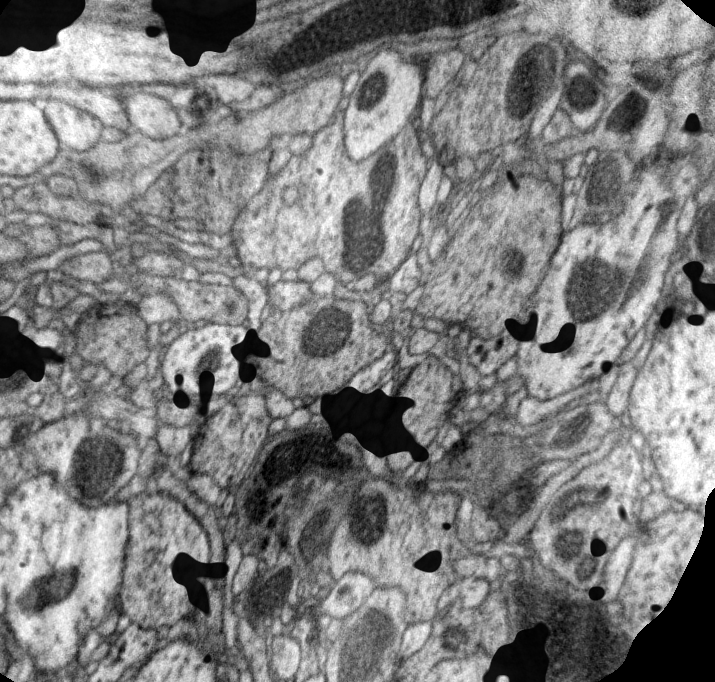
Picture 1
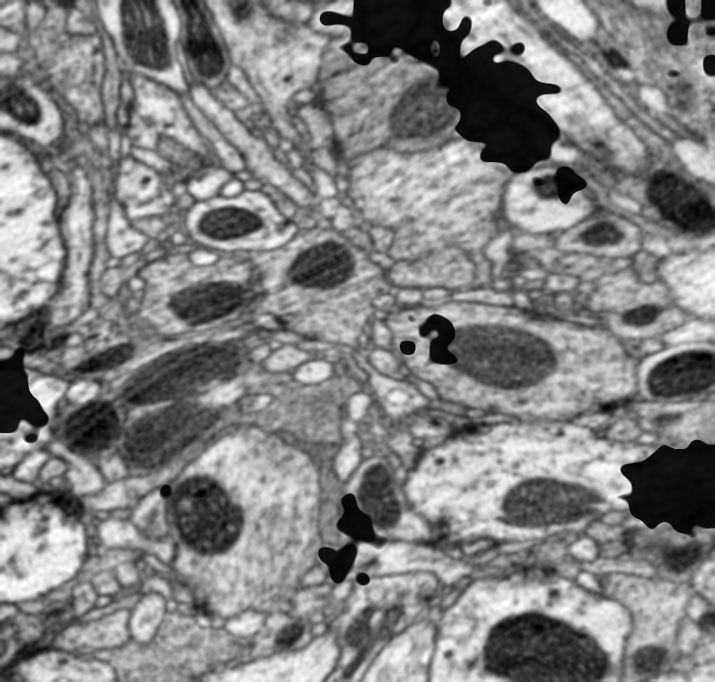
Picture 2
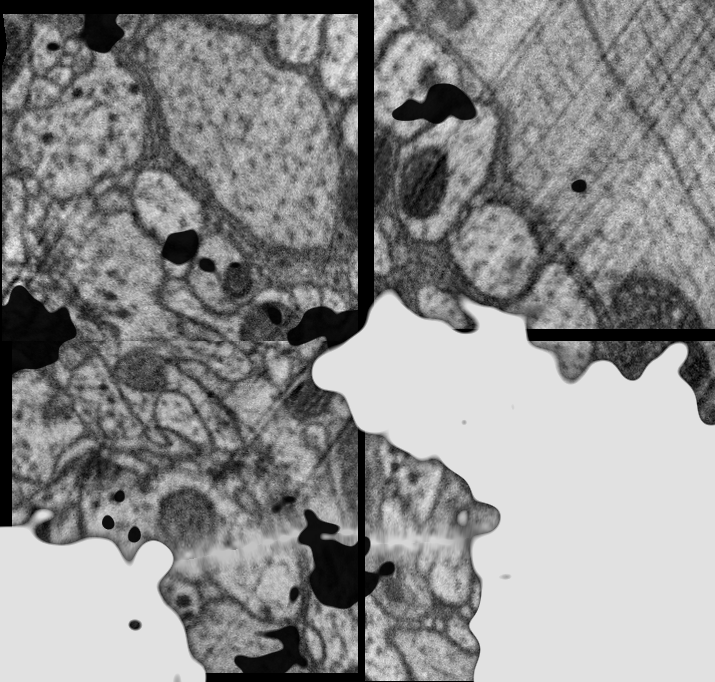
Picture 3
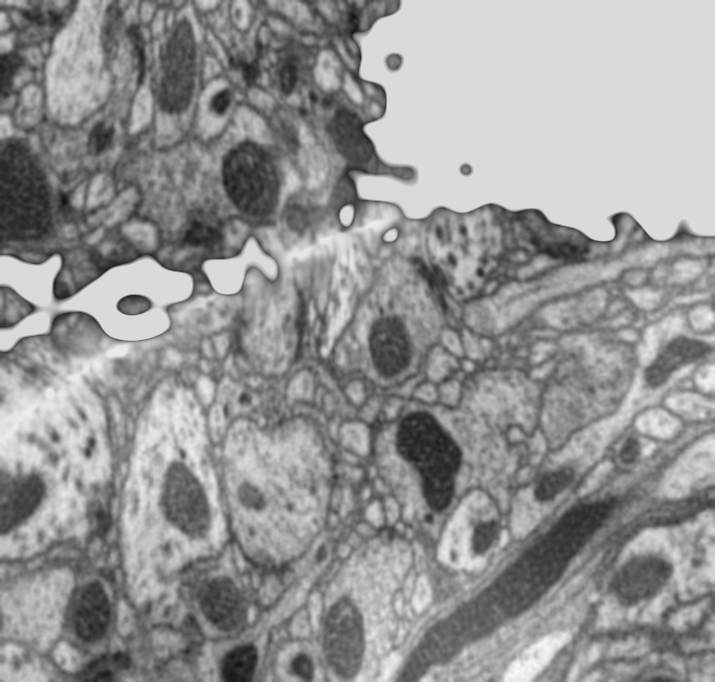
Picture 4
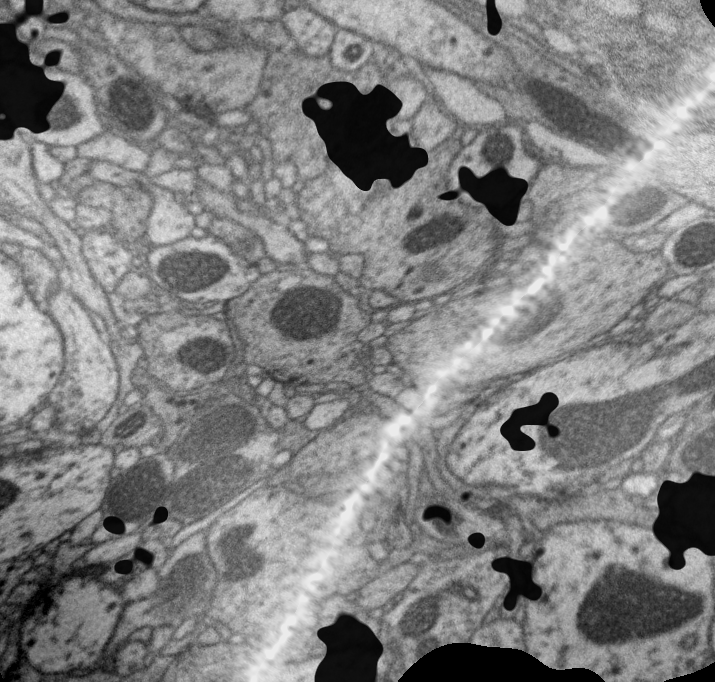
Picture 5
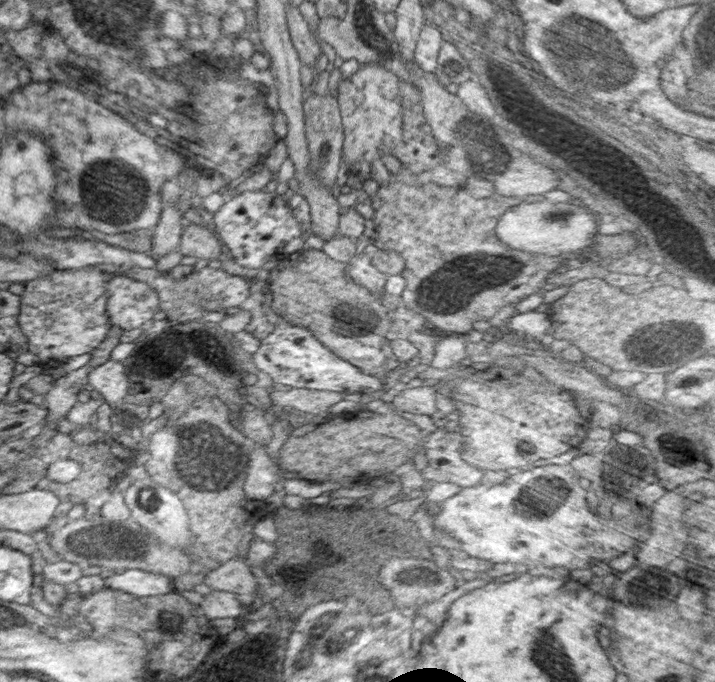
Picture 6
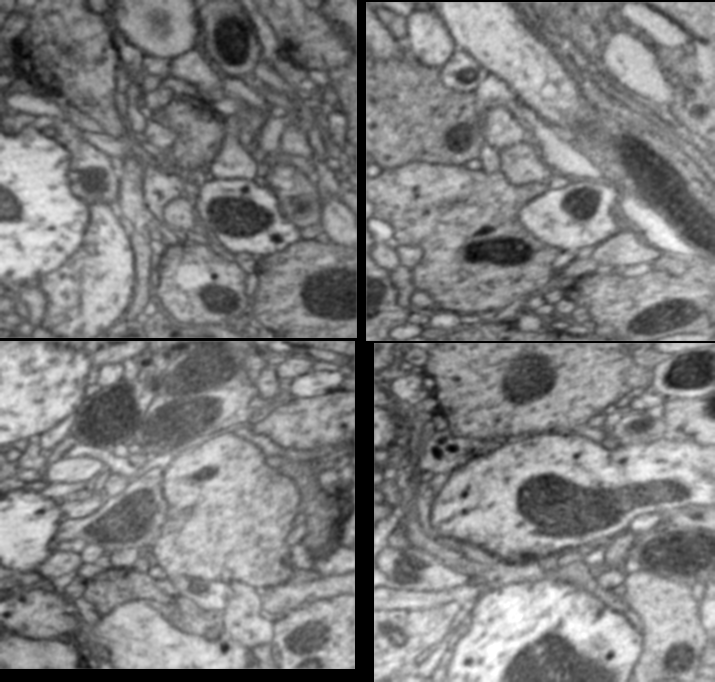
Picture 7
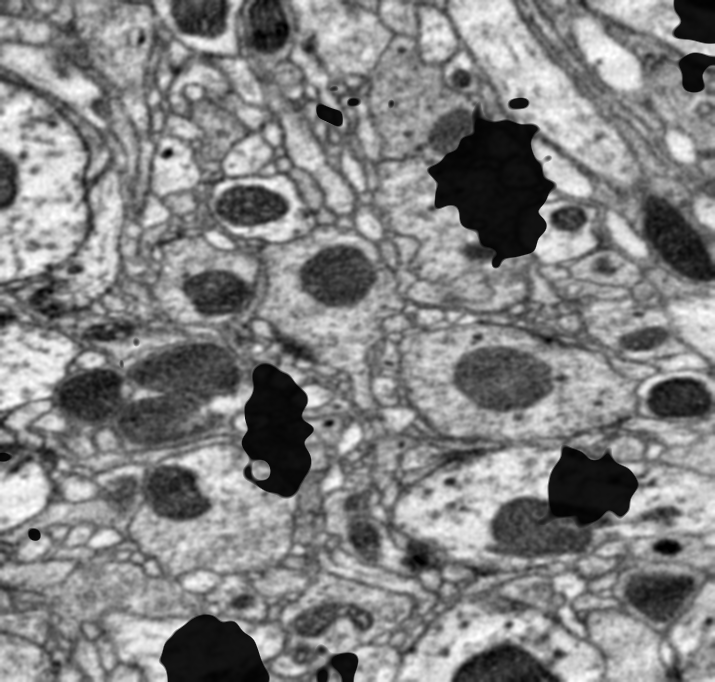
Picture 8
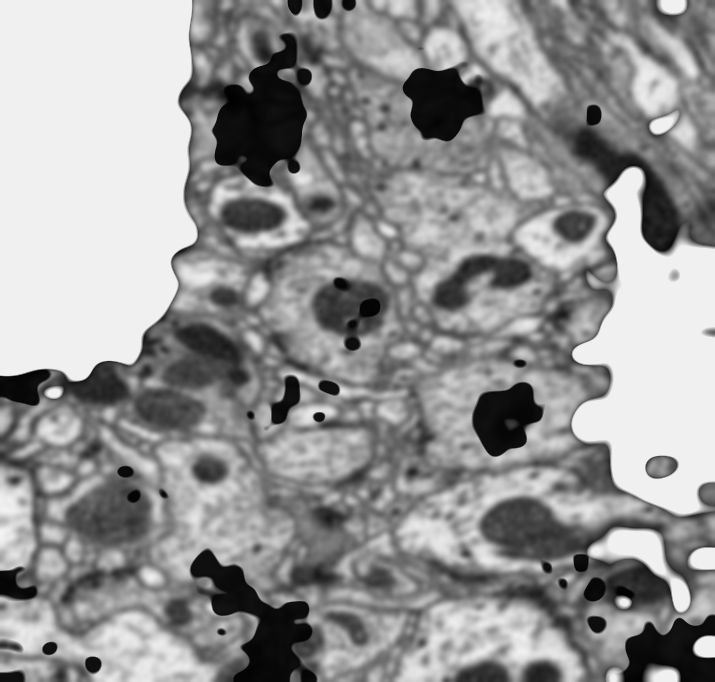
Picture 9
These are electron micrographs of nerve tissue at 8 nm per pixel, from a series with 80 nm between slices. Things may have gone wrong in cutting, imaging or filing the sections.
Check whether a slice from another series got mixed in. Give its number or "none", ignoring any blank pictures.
3

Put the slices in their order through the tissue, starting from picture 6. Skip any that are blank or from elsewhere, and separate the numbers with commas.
6, 4, 1, 9, 7, 5, 8, 2

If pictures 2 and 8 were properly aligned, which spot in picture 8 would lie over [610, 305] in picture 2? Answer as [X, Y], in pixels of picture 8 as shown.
[607, 328]

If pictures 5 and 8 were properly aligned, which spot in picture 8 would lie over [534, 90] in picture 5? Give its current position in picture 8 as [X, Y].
[634, 187]

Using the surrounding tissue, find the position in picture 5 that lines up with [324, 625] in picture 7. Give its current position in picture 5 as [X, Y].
[428, 604]

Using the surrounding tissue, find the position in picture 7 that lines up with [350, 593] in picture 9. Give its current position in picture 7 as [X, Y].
[383, 599]

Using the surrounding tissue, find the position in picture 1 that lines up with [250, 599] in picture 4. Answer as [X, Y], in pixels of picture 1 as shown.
[583, 173]

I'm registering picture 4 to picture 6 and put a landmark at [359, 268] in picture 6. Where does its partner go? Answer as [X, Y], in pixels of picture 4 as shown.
[434, 361]

